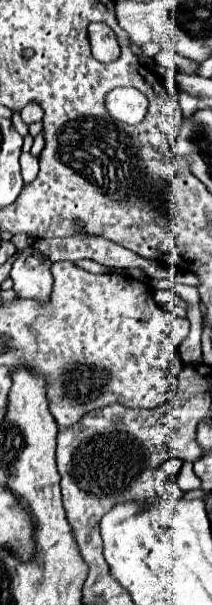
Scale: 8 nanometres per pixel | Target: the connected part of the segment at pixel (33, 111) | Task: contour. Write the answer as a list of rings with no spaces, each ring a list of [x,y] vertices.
[[[29,104],[29,106],[23,108],[21,118],[23,118],[23,122],[25,122],[27,126],[33,124],[33,122],[41,122],[41,118],[43,118],[43,110],[41,110],[37,104]]]

